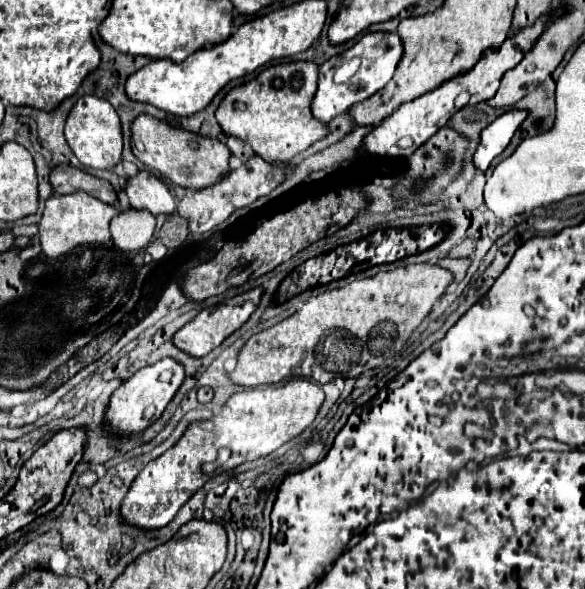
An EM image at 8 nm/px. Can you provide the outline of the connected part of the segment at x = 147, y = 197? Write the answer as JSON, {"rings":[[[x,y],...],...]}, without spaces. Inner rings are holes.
{"rings":[[[140,170],[126,182],[126,196],[136,210],[148,210],[152,216],[168,216],[176,202],[168,186],[148,170]]]}

